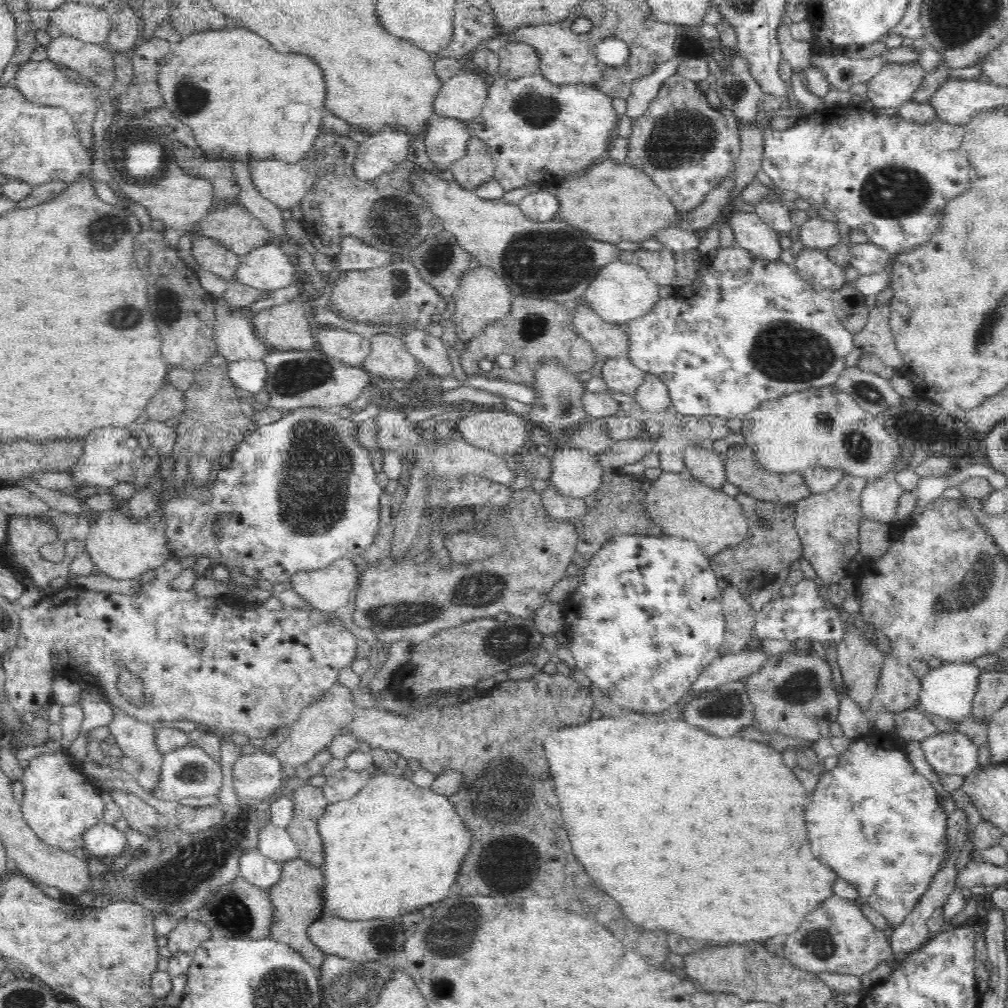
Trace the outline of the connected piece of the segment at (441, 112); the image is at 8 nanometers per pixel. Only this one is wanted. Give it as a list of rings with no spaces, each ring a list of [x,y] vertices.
[[[461,69],[443,82],[434,100],[438,118],[454,118],[467,123],[480,115],[489,93],[490,79],[477,70]]]

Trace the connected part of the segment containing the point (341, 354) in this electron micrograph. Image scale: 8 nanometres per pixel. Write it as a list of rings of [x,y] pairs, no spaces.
[[[321,327],[315,340],[322,353],[350,366],[360,366],[371,351],[368,339],[341,327]]]

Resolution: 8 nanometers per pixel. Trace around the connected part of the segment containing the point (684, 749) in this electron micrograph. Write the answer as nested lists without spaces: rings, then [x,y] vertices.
[[[601,718],[600,720],[590,720],[588,724],[578,724],[578,726],[568,726],[567,728],[555,729],[554,732],[550,732],[550,736],[543,742],[543,750],[546,755],[547,767],[550,767],[550,775],[554,779],[555,793],[559,800],[559,810],[564,822],[564,831],[567,838],[570,839],[570,844],[576,858],[584,864],[588,876],[602,888],[606,890],[614,900],[620,902],[622,910],[626,916],[630,916],[630,920],[634,920],[634,924],[640,924],[644,926],[646,930],[654,930],[654,928],[666,928],[670,932],[676,932],[676,934],[682,934],[686,938],[694,938],[694,940],[712,940],[712,944],[743,944],[751,943],[754,940],[764,940],[764,938],[772,938],[776,934],[790,934],[794,930],[800,928],[800,922],[806,918],[808,912],[812,912],[814,908],[818,908],[818,904],[826,898],[830,898],[834,892],[832,892],[832,886],[836,882],[836,872],[832,872],[830,868],[826,868],[824,864],[820,864],[812,852],[810,852],[810,844],[808,844],[808,838],[806,838],[806,826],[804,826],[804,810],[802,810],[802,800],[806,796],[806,790],[802,786],[802,782],[794,776],[794,772],[782,762],[782,753],[776,751],[767,742],[759,743],[752,741],[751,739],[738,738],[738,735],[733,735],[732,738],[718,738],[718,736],[708,735],[704,730],[701,730],[694,725],[686,721],[676,720],[668,722],[658,722],[658,724],[628,724],[628,722],[622,722],[622,720],[614,720],[614,718]]]

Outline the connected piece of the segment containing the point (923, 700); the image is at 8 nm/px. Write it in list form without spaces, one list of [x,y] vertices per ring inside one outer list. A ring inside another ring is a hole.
[[[943,662],[942,666],[931,668],[919,681],[918,708],[928,714],[936,714],[954,722],[970,716],[973,710],[974,695],[978,686],[978,677],[982,670],[973,663]]]

